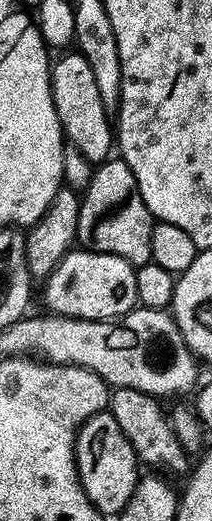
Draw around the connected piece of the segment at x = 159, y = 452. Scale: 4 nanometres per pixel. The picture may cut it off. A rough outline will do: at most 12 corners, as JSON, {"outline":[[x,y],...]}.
{"outline":[[112,388],[109,411],[144,466],[186,474],[160,398]]}

